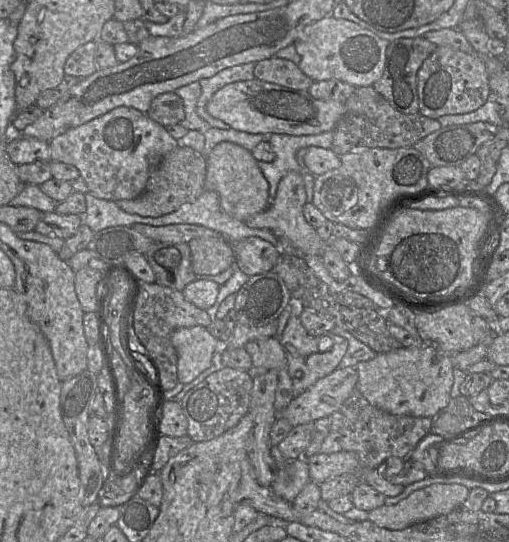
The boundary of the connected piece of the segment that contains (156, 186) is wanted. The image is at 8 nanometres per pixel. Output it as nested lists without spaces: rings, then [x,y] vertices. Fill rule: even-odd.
[[[177,146],[163,157],[150,175],[144,191],[136,198],[115,203],[123,211],[142,217],[159,217],[176,211],[185,203],[196,200],[205,190],[206,159],[196,150]]]

